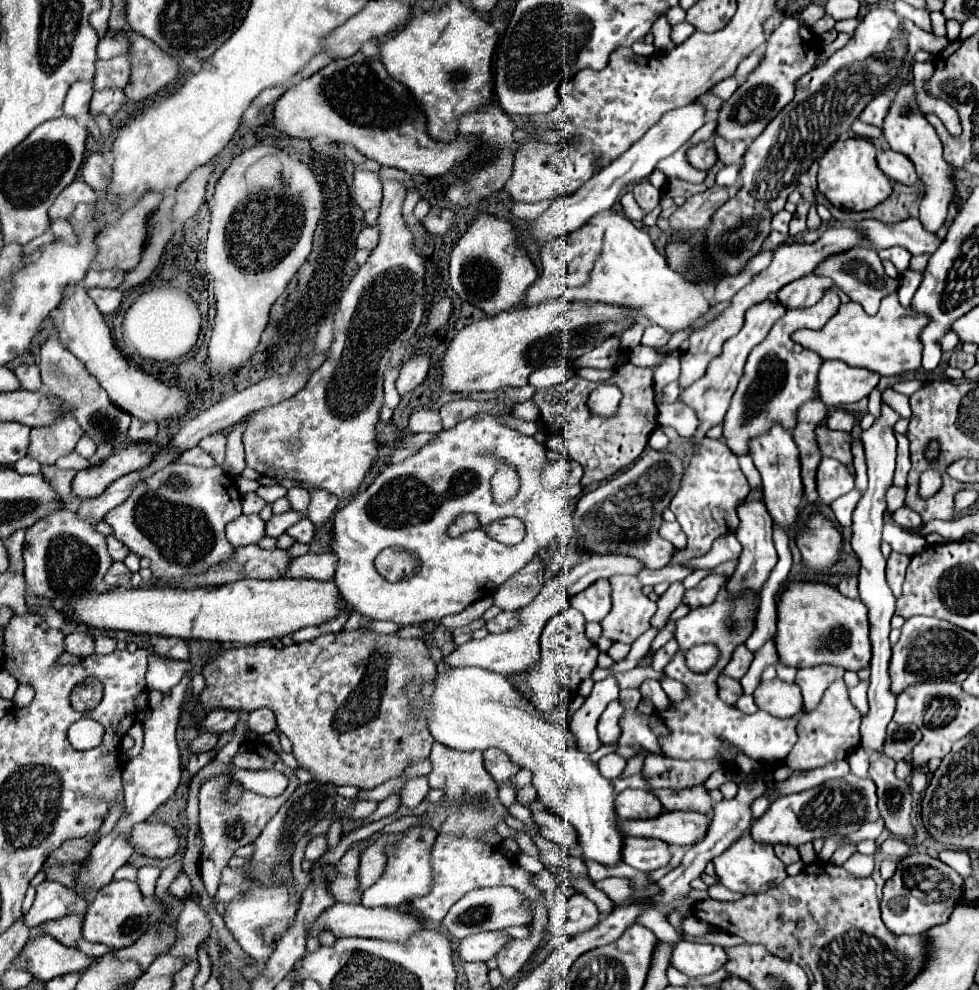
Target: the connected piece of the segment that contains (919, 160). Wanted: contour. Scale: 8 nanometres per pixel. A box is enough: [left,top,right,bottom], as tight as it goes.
[881,81,955,233]

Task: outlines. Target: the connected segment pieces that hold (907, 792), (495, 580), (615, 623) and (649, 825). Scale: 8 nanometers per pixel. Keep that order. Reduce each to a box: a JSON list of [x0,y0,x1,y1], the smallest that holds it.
[[869,751,913,837],[331,411,545,627],[601,575,655,643],[623,811,711,845]]

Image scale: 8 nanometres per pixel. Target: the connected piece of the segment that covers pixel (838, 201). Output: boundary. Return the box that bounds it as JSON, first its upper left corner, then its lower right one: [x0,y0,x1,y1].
[817,139,893,211]

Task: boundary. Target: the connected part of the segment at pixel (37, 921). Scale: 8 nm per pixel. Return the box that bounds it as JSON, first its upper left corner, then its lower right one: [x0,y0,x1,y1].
[23,881,83,929]

